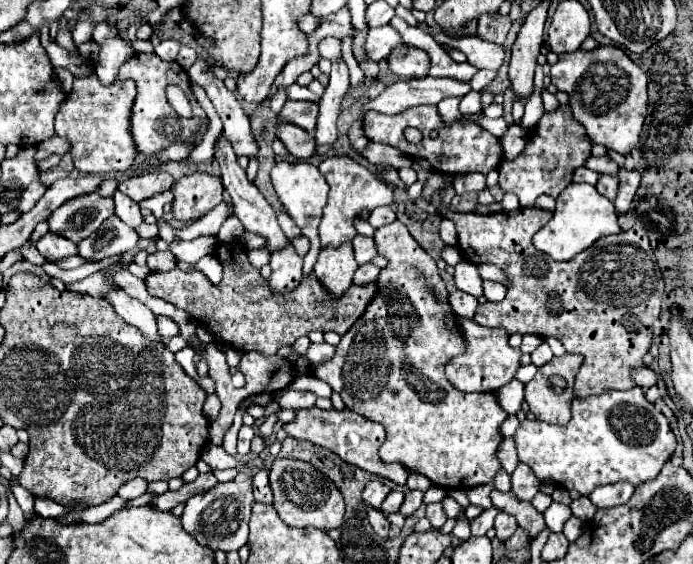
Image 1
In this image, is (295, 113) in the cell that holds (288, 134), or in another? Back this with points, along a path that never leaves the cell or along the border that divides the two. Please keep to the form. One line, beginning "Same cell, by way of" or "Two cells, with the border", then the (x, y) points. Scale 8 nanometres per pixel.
Two cells, with the border (277, 122), (288, 121), (289, 124), (299, 125), (302, 129), (306, 129), (306, 131), (312, 133)

